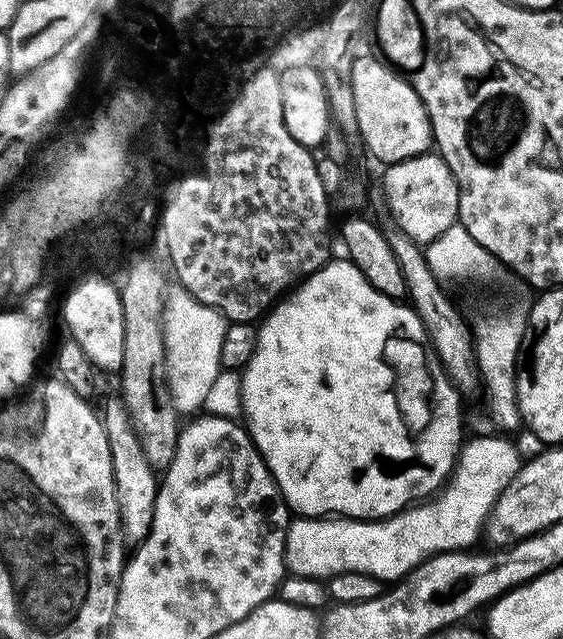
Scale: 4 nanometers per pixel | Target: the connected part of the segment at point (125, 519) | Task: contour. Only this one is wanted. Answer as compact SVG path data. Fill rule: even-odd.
M113 395L113 398L106 403L105 410L103 408L100 410L99 416L101 422L105 424L107 443L111 449L111 471L117 492L121 535L126 546L136 547L147 537L153 522L159 477L143 455L143 447L135 435L129 412L121 402L120 396Z

